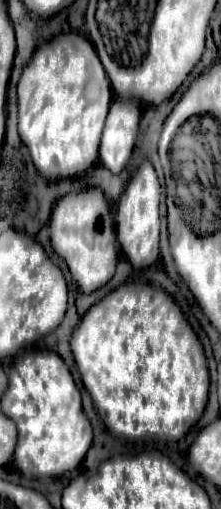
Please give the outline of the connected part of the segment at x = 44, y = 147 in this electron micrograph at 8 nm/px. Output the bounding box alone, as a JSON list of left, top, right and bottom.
[17,41,113,177]

